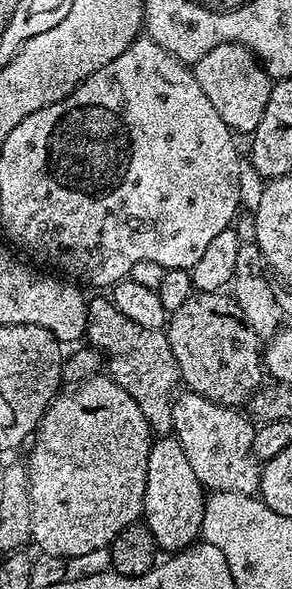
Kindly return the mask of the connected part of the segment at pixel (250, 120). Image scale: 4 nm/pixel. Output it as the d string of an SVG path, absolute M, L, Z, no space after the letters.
M221 42L195 63L192 72L199 80L199 88L203 88L207 100L211 100L215 112L219 112L223 124L227 124L230 130L249 136L255 128L259 128L274 79L270 78L247 47L237 42Z

